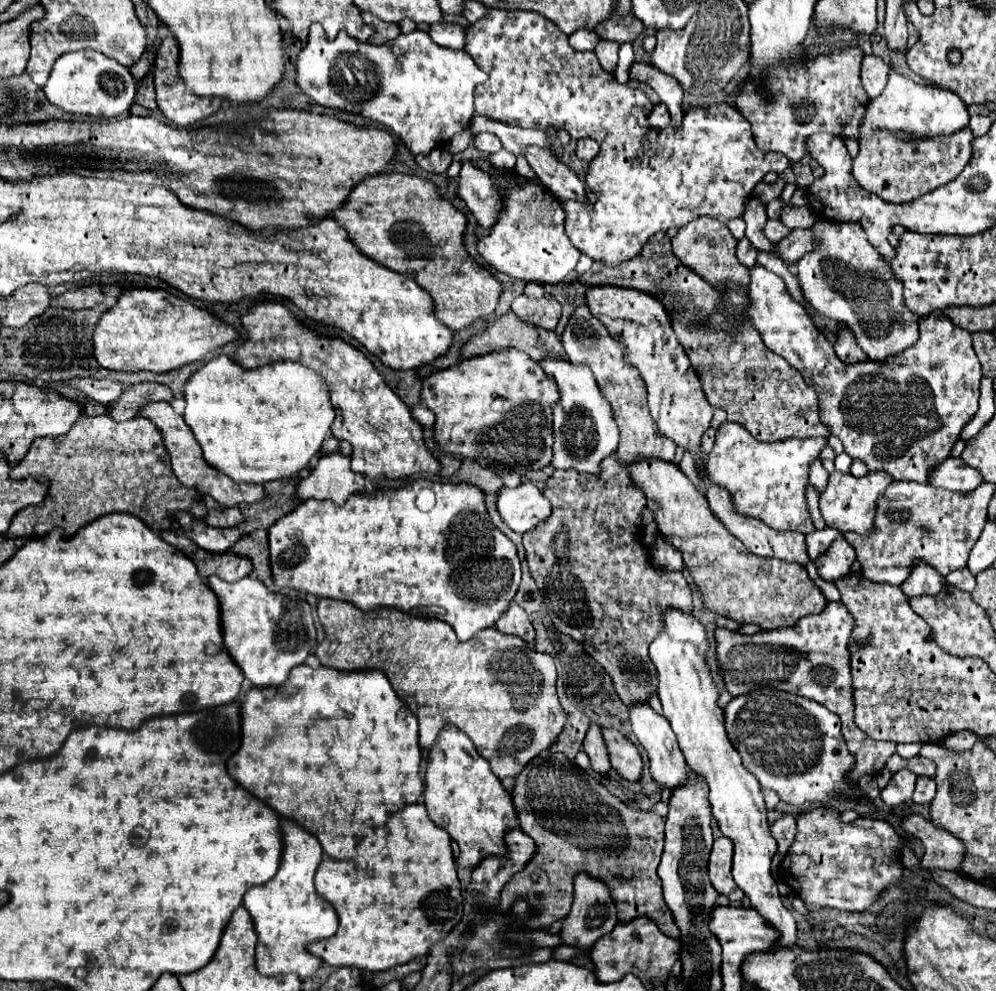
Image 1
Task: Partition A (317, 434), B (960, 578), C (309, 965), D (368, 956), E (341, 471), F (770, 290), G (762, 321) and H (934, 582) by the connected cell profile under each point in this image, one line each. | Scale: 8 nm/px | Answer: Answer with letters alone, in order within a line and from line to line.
A
B
C
D
E
F G
H

